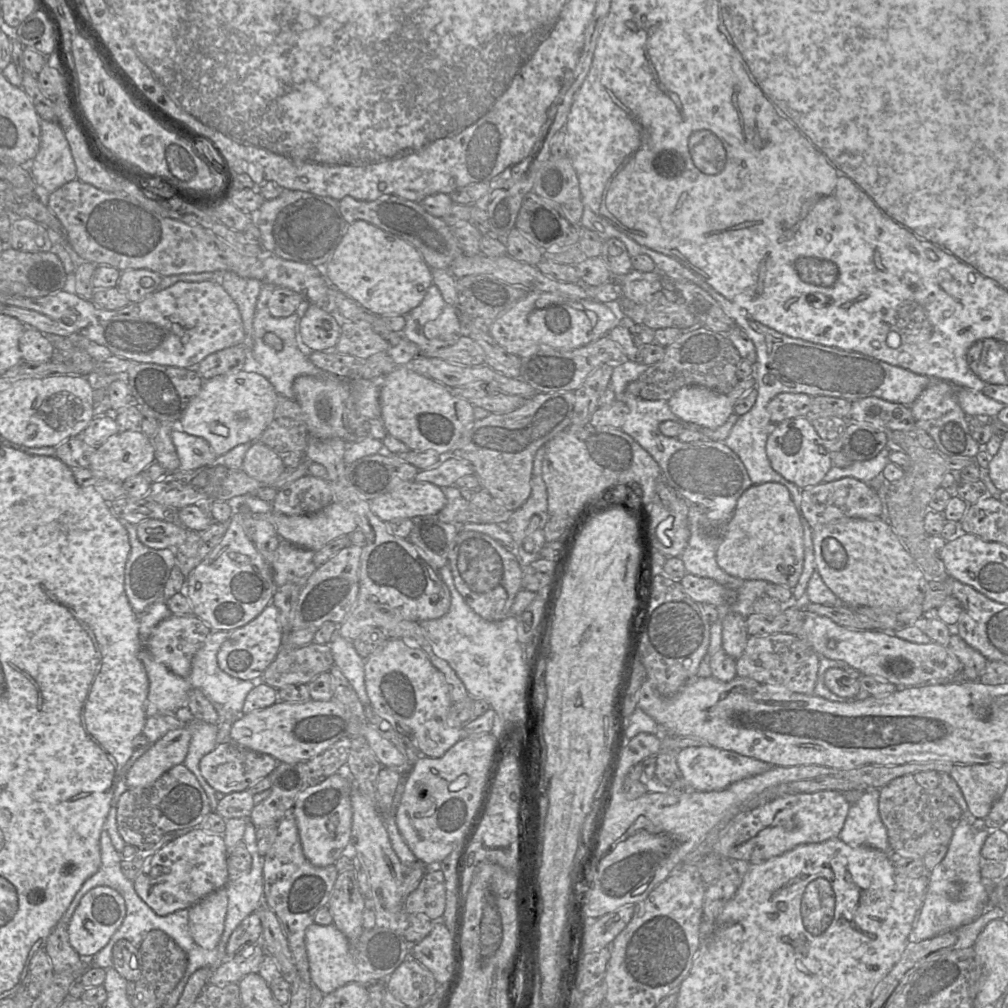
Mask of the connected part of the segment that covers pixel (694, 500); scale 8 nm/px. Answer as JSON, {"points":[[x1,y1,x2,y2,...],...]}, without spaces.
{"points":[[629,359,613,367,610,387,615,393,616,400,624,402,629,408,629,414,620,429,650,454,660,467,661,478,688,503,690,537,687,546,679,556,686,573,710,578,720,585,736,591,737,599,730,606,730,611,737,612,746,618,752,613,753,602,765,596,765,589,769,582,743,580,723,571,716,561,716,551,721,538,716,535,707,535,704,532,704,526,708,524,719,529,725,526,734,512,739,497,753,483,741,459,723,442,703,440,681,442,660,433,659,424,668,420,675,421,682,427,693,431,700,431,702,426,684,421,673,414,667,401,644,400,627,393,627,386,638,379,647,368,647,365]]}

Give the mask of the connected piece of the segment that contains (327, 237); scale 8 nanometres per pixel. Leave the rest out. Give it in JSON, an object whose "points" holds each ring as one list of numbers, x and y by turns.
{"points":[[284,191,276,199,265,200,259,209,251,213,252,224,260,231,261,247,266,253,284,260,324,268,349,226,340,212,338,201,302,191]]}

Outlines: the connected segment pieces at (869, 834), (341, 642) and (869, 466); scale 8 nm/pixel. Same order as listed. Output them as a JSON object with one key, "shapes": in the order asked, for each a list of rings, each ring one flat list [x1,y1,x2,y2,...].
{"shapes":[[[879,789,842,792,851,804,839,838,850,846,869,846,892,853,888,833,879,814]],[[336,635,329,646,334,658,334,665,349,681,363,706,370,706,364,678,365,659,358,655,352,641,340,635]],[[885,448,876,457,865,461,853,461,847,467,832,467,824,476,823,482,832,482,842,478,855,478,868,484,876,476,882,474,885,466,890,462,889,454,892,450]]]}

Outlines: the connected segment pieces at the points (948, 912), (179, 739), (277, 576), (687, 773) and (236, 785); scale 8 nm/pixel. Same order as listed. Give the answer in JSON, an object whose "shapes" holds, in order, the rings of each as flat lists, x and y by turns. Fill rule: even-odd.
{"shapes":[[[969,813,968,817,960,819,956,823,953,835,948,844,948,850,943,860,929,872,929,881,924,902,917,914,917,919,909,934,909,942,920,942,922,940,934,938,938,935,954,931,978,918,988,908,988,890,986,882,980,875,981,849,988,837,991,829,984,828,984,819,976,819],[976,821,978,828,974,828,972,823]],[[189,724,167,732,153,743,126,772,128,788,145,787,176,765,182,764,188,753,192,732]],[[282,540,275,551,271,566,276,585,294,583,300,587,305,586,309,577,317,569,313,561,315,552]],[[689,746,679,750,676,756,687,786,697,791,720,791,737,781,764,773,772,767,767,762,713,746]],[[234,741,218,744,200,761,200,772,207,783,221,795,242,792,261,779,268,777,279,762,268,754,261,754,244,748]]]}

